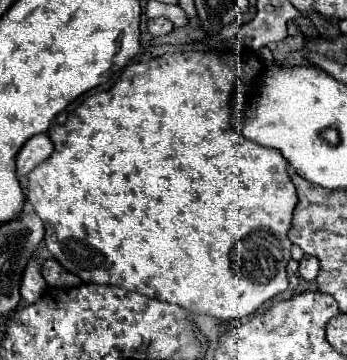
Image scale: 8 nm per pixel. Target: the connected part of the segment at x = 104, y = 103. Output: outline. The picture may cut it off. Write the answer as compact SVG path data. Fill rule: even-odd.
M176 52L164 54L150 62L130 64L110 90L88 96L62 126L52 126L48 136L54 144L54 152L48 160L38 164L28 174L28 202L44 222L46 246L52 256L72 274L84 282L114 284L124 290L136 290L144 296L158 298L170 304L178 304L192 312L210 314L220 320L240 320L254 314L266 300L272 300L288 288L286 264L290 260L288 230L292 222L292 210L296 206L296 188L286 172L282 152L260 146L244 138L244 134L232 126L232 96L236 82L244 76L244 58L236 58L230 52Z

